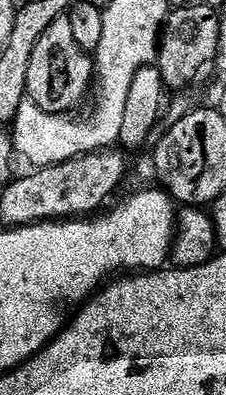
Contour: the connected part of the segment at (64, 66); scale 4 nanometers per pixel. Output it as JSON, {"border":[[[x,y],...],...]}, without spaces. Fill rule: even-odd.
{"border":[[[67,17],[53,20],[53,24],[45,28],[45,36],[37,40],[37,48],[33,48],[33,60],[29,60],[27,98],[51,114],[63,114],[67,110],[77,109],[86,98],[88,101],[94,77],[92,55],[82,50],[73,40]]]}

